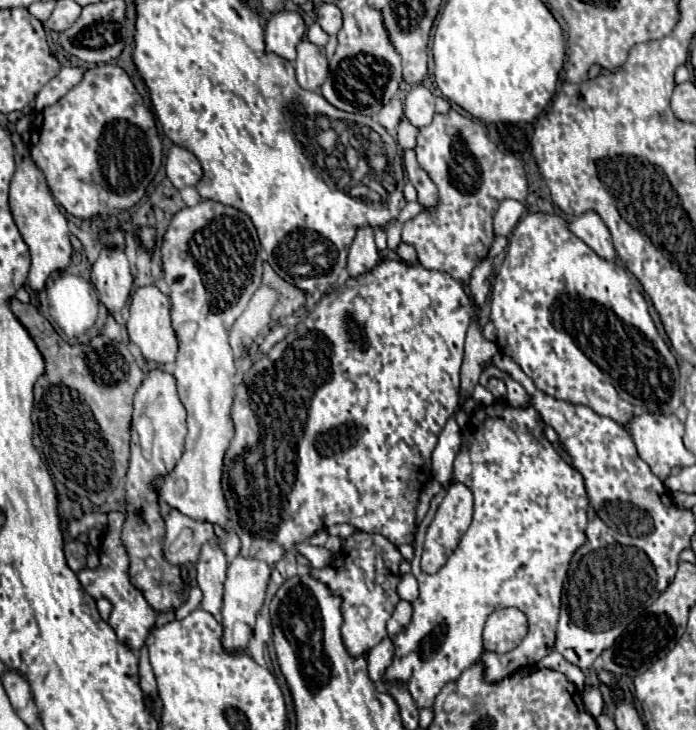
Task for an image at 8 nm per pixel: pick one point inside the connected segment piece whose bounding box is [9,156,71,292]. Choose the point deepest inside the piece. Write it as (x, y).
(44, 229)

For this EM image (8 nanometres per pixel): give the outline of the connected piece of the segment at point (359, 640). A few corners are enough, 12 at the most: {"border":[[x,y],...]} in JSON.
{"border":[[381,534],[311,574],[343,598],[341,636],[367,654],[387,636],[401,554]]}

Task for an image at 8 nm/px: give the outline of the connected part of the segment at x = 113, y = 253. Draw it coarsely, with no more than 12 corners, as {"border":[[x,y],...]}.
{"border":[[103,248],[91,282],[107,310],[121,312],[133,284],[125,252]]}

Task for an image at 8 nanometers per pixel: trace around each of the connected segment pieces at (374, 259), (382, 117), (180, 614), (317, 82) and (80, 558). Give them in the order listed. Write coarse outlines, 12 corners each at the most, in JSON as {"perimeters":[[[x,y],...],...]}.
{"perimeters":[[[371,226],[357,230],[349,248],[349,274],[377,266]],[[391,98],[375,120],[395,132],[403,118],[403,102]],[[198,586],[189,590],[188,600],[175,611],[181,620],[199,608],[202,592]],[[307,38],[297,46],[295,72],[305,90],[327,80],[323,48]],[[81,540],[63,546],[67,566],[73,572],[85,568],[87,548]]]}

